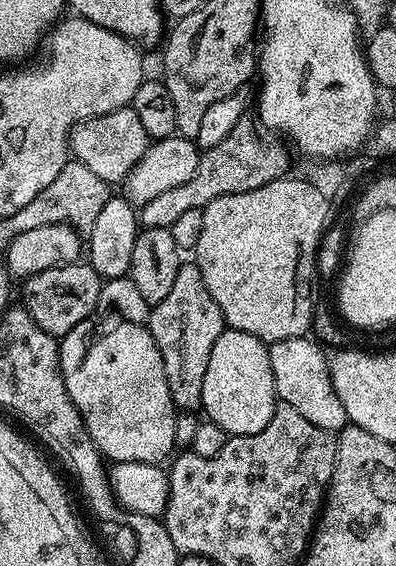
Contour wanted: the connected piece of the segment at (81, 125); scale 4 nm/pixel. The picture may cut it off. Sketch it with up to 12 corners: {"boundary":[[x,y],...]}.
{"boundary":[[132,106],[88,116],[67,141],[110,186],[151,143]]}

